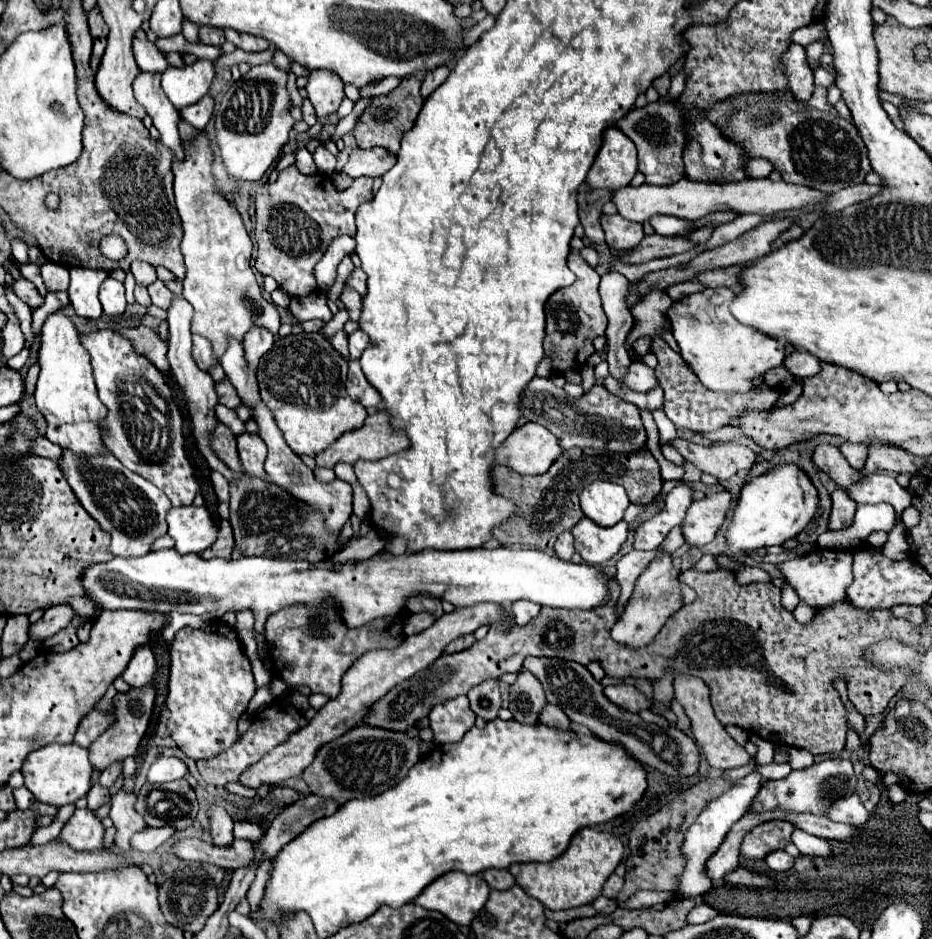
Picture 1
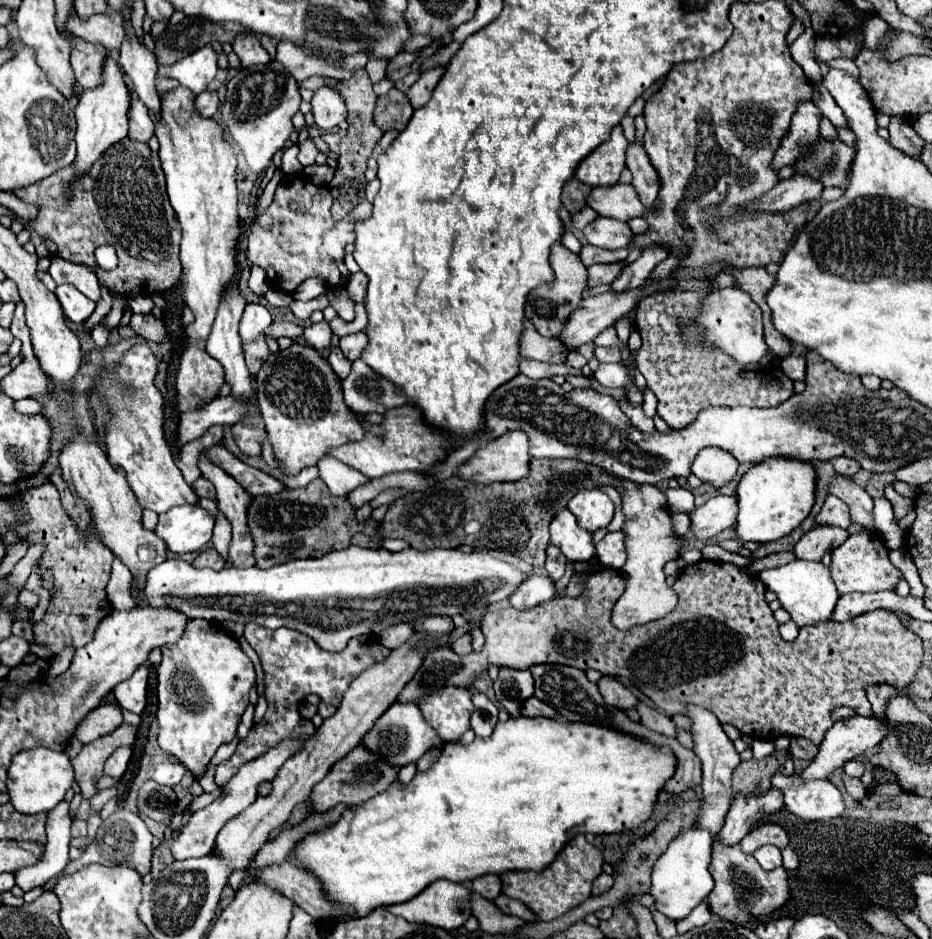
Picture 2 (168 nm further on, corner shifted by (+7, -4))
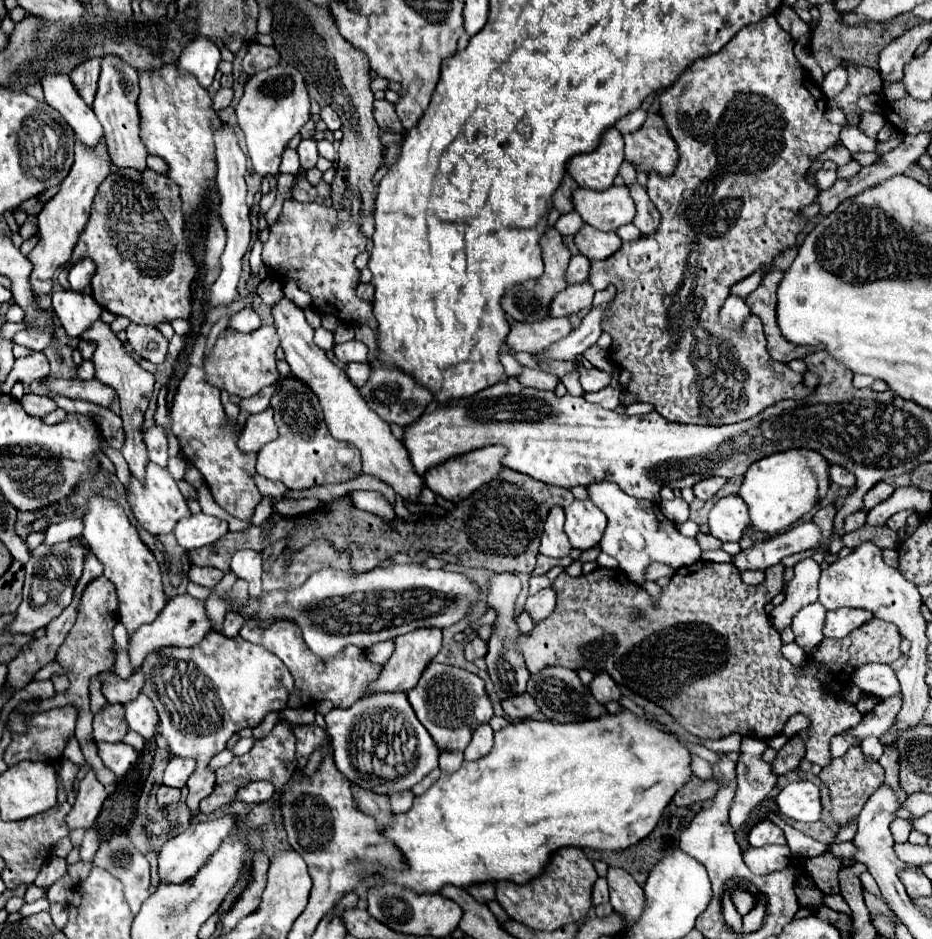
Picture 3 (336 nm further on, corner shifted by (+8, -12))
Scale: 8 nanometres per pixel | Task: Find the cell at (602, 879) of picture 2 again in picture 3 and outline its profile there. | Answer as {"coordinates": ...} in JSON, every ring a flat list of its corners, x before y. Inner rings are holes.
{"coordinates":[[598,877,596,883,594,883,594,889,592,889,592,903,594,905,600,905,600,903,606,903,606,901,608,901,606,879,604,877]]}

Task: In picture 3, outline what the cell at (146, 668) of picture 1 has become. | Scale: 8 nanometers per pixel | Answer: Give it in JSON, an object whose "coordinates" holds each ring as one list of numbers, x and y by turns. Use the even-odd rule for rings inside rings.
{"coordinates":[[140,693,134,701,124,703,124,709,126,709,128,727,134,729,136,733,140,733,144,739,150,739,154,735,156,723,158,723,154,703,144,693]]}

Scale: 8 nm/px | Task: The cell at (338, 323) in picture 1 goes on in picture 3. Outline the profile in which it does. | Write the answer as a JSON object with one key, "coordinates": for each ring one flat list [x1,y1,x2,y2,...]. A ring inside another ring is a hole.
{"coordinates":[[320,327,320,329,316,329,316,343,320,345,320,349,328,351,328,349,334,347,334,337,332,337,330,331,326,331,324,327]]}

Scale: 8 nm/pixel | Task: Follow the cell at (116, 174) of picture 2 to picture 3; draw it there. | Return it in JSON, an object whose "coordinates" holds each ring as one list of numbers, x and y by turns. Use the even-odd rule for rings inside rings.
{"coordinates":[[116,169,100,183,92,203,92,215,72,251,70,265,88,257,96,265,96,277,92,277,92,297,98,305,114,315,124,315,132,323,144,325,158,325,176,317,190,317,190,283,196,275,196,267,184,239,180,197,176,185,166,175,160,175,152,169]]}

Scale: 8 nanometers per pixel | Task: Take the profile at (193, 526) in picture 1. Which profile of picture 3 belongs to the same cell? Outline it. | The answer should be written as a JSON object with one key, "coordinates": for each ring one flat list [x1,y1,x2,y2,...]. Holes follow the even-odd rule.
{"coordinates":[[194,513,178,521,172,533,184,551,194,551,224,537,228,533,228,523,206,513]]}

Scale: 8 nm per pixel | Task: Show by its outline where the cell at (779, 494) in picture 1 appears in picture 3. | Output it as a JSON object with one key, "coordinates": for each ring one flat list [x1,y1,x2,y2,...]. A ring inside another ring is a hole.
{"coordinates":[[790,449,756,461,744,475,738,493,748,505,750,527,766,535,778,535,798,523,818,503,818,491,822,489,822,495,826,495,830,485,828,467,828,461,820,453,808,449]]}

